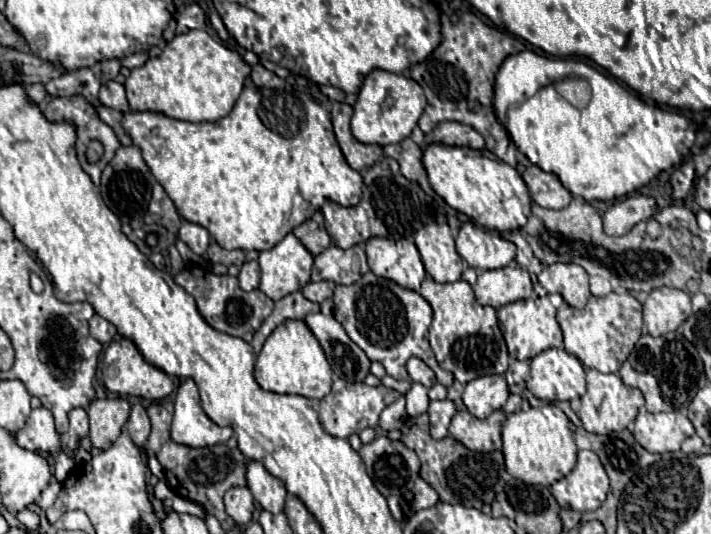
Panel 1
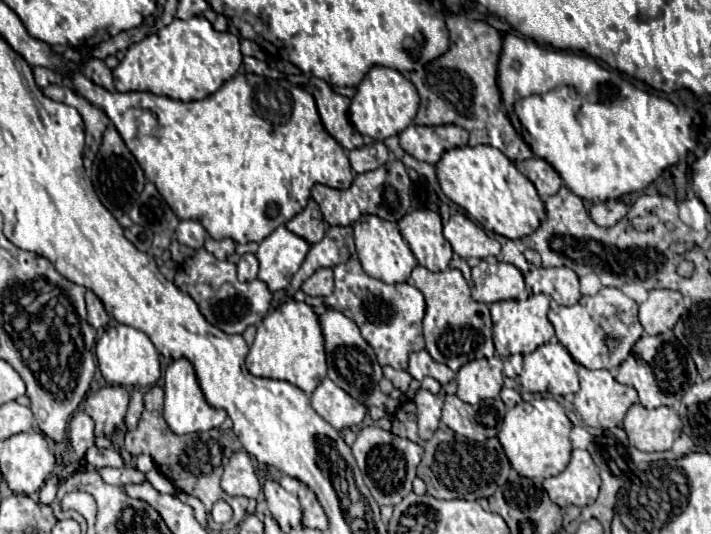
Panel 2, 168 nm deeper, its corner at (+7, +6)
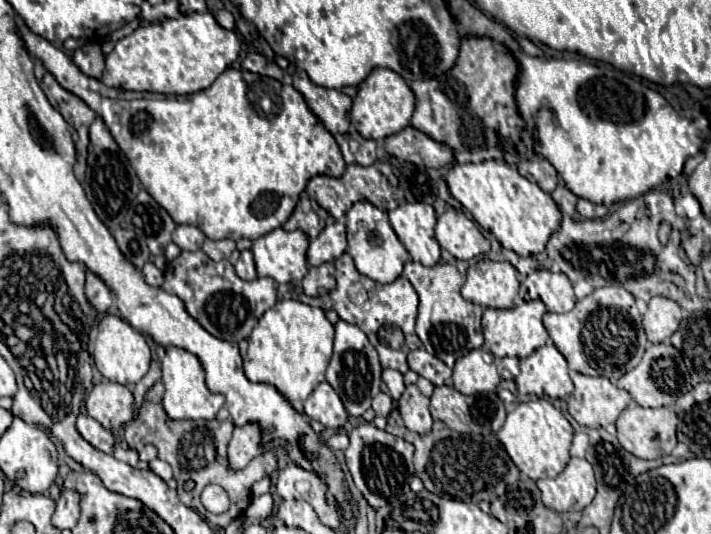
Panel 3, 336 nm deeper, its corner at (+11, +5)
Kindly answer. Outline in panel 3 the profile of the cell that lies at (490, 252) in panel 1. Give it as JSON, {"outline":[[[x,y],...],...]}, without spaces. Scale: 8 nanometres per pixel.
{"outline":[[[452,207],[438,217],[436,239],[456,259],[472,259],[490,251],[490,241],[480,233],[478,225]]]}

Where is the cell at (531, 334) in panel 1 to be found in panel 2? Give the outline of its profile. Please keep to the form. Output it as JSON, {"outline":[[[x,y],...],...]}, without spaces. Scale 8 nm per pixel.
{"outline":[[[536,294],[530,296],[528,300],[504,300],[504,302],[494,302],[490,306],[492,316],[492,336],[494,336],[494,346],[500,356],[510,356],[510,354],[530,354],[538,346],[550,342],[554,336],[554,328],[550,320],[546,318],[550,308],[550,296],[546,294]]]}

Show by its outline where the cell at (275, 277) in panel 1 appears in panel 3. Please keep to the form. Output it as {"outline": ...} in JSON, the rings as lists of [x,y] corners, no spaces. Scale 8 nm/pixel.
{"outline":[[[280,227],[280,229],[274,229],[274,231],[262,235],[252,245],[258,277],[270,277],[276,283],[290,283],[292,279],[300,281],[308,271],[306,249],[308,249],[308,237],[302,231],[284,231]]]}

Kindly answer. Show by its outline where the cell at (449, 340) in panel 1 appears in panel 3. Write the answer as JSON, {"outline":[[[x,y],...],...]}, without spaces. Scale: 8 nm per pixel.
{"outline":[[[408,261],[404,265],[404,275],[416,289],[420,297],[418,305],[418,319],[416,319],[416,333],[424,345],[424,349],[430,355],[436,355],[440,361],[444,361],[448,367],[454,367],[456,359],[468,355],[474,349],[480,349],[484,345],[482,337],[482,307],[476,303],[466,301],[460,295],[460,289],[464,285],[464,279],[460,277],[458,269],[454,265],[438,263],[434,267],[424,267],[422,263]]]}

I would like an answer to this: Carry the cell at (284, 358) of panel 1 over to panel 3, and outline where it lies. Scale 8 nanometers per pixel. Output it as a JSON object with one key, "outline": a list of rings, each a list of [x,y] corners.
{"outline":[[[278,301],[270,307],[252,329],[248,349],[243,357],[246,377],[254,383],[270,383],[292,403],[304,401],[318,383],[324,381],[324,371],[332,355],[334,325],[318,307],[300,301]]]}

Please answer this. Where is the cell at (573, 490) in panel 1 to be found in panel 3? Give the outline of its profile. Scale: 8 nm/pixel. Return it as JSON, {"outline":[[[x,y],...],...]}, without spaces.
{"outline":[[[572,457],[566,469],[554,479],[540,479],[538,489],[542,503],[558,513],[582,511],[596,493],[596,479],[592,465],[586,459]]]}

